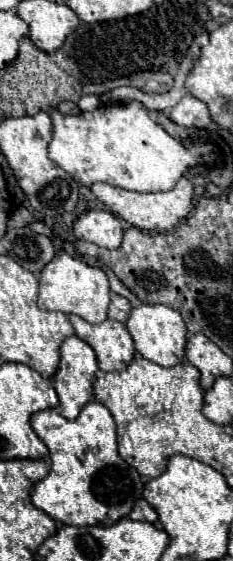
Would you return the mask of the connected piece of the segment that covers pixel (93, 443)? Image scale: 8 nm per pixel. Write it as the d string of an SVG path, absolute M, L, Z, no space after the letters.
M89 401L77 419L69 421L57 409L45 409L31 417L31 425L35 433L43 439L43 443L49 447L51 453L51 471L45 479L35 483L31 499L33 505L41 511L45 511L53 521L63 525L97 525L97 527L109 527L117 523L119 519L127 517L131 513L131 507L135 501L141 499L145 489L145 479L125 463L125 459L117 451L117 433L115 433L115 421L113 415L105 405L99 401Z

